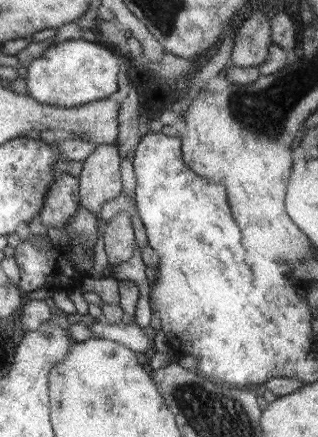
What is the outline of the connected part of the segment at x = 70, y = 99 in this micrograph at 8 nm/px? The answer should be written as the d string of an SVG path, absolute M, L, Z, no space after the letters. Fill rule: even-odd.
M68 39L51 44L26 67L26 95L40 104L70 108L97 101L117 91L119 59L117 52L104 43Z

